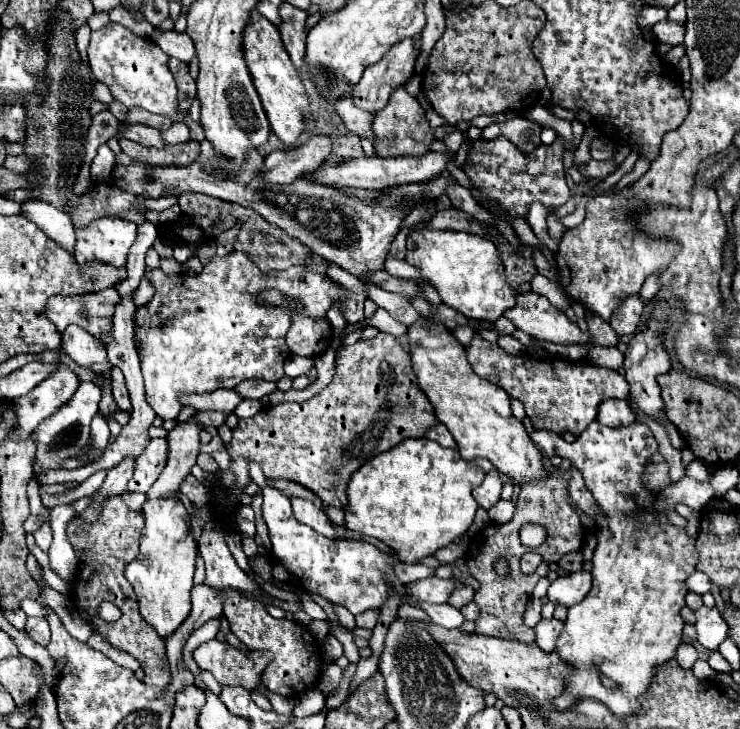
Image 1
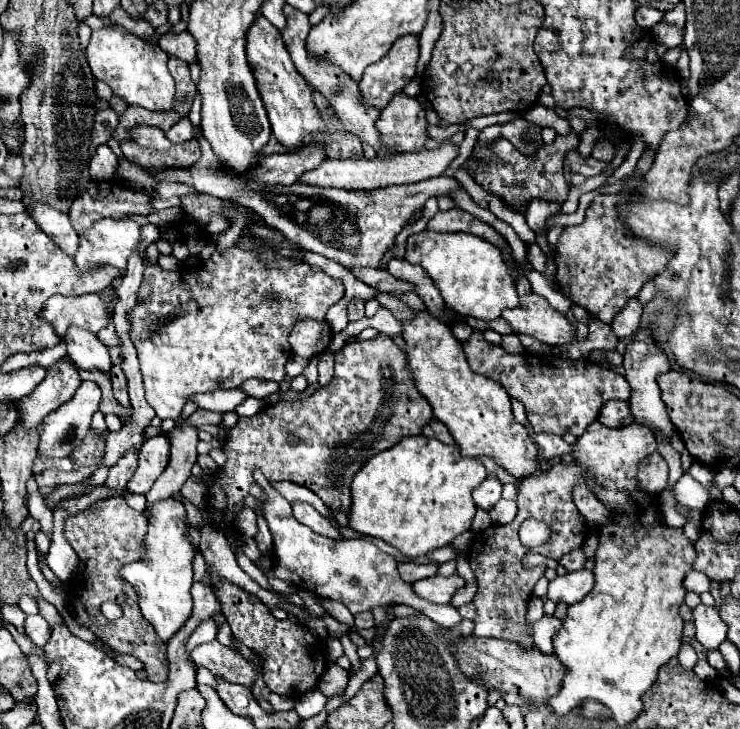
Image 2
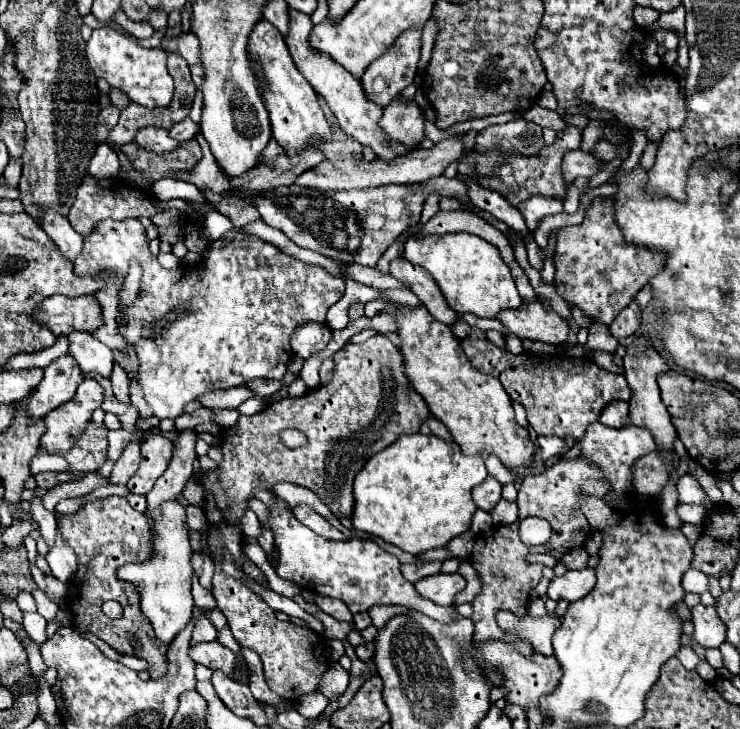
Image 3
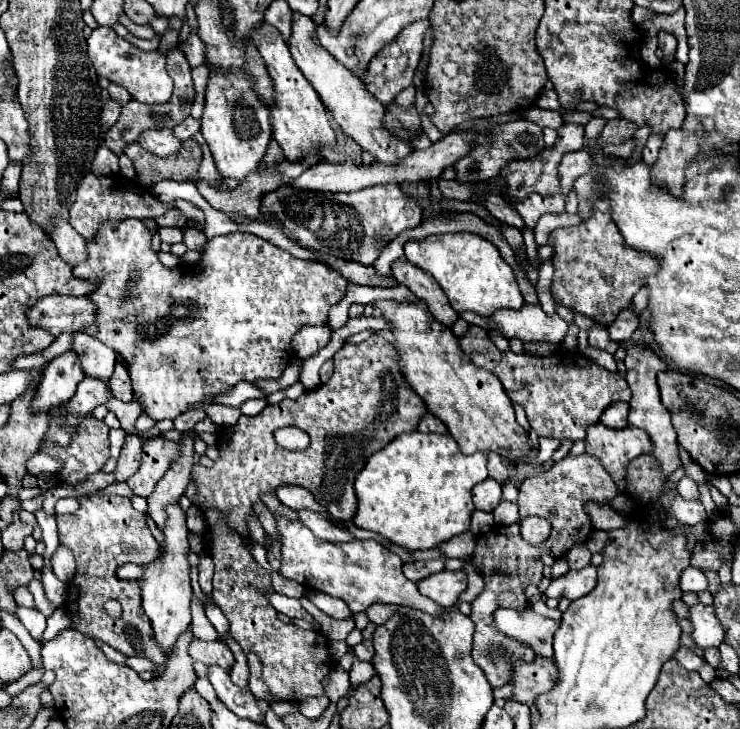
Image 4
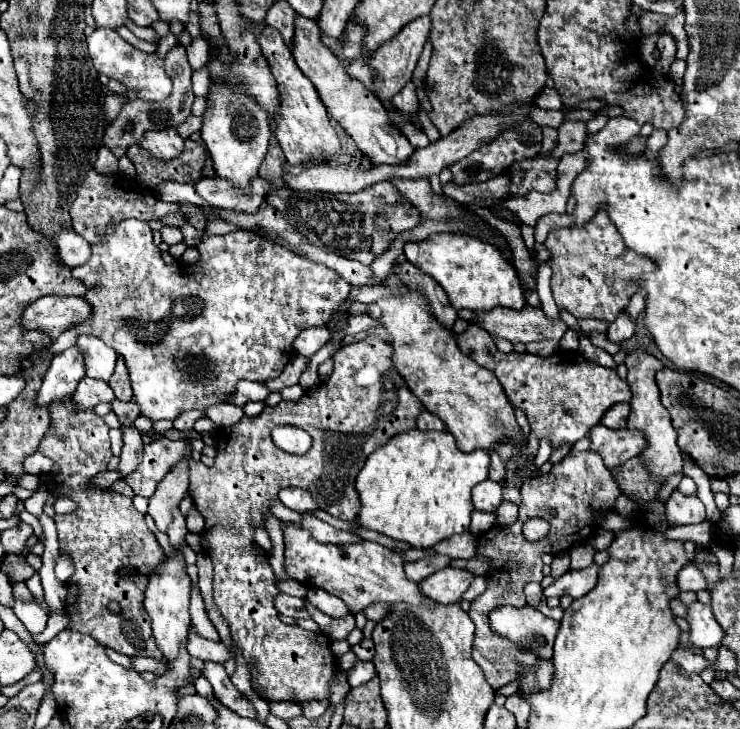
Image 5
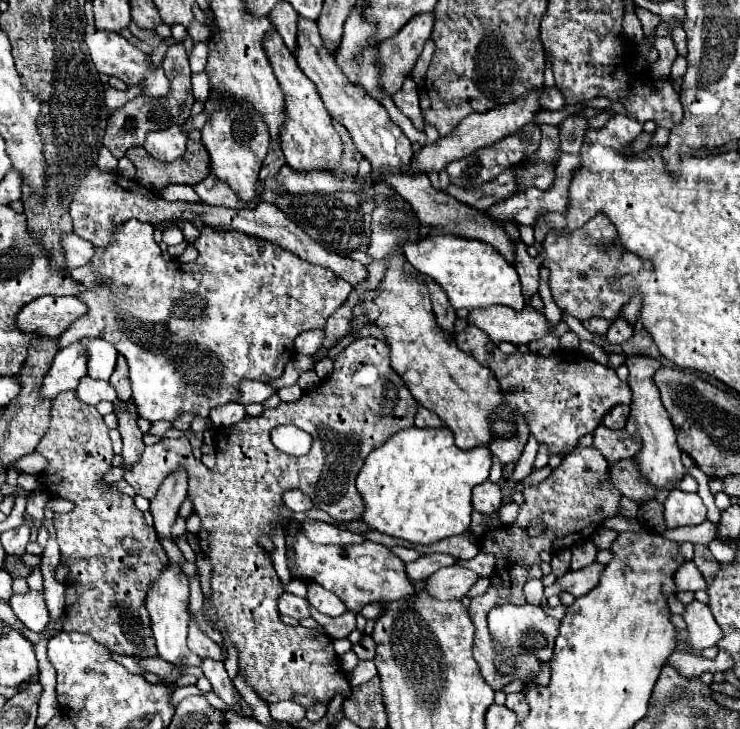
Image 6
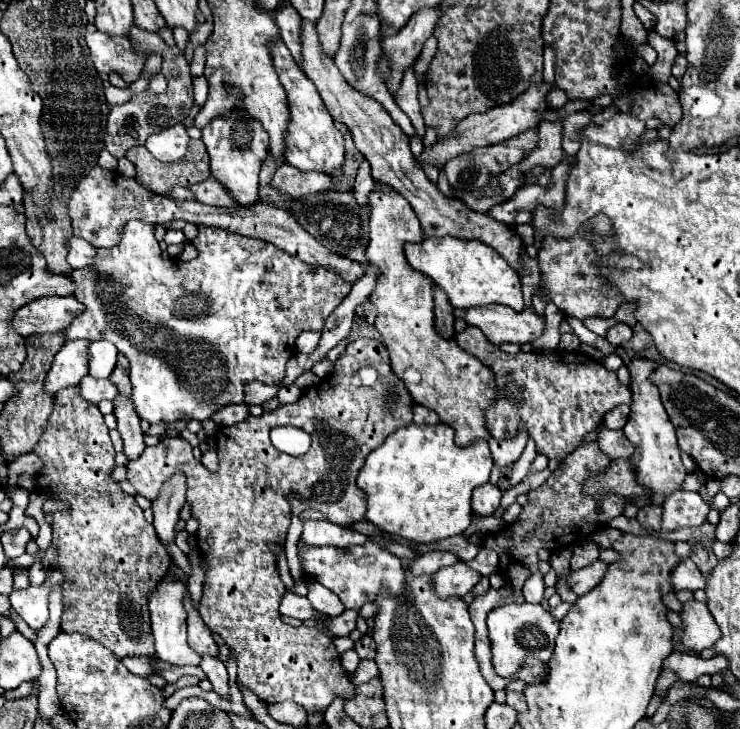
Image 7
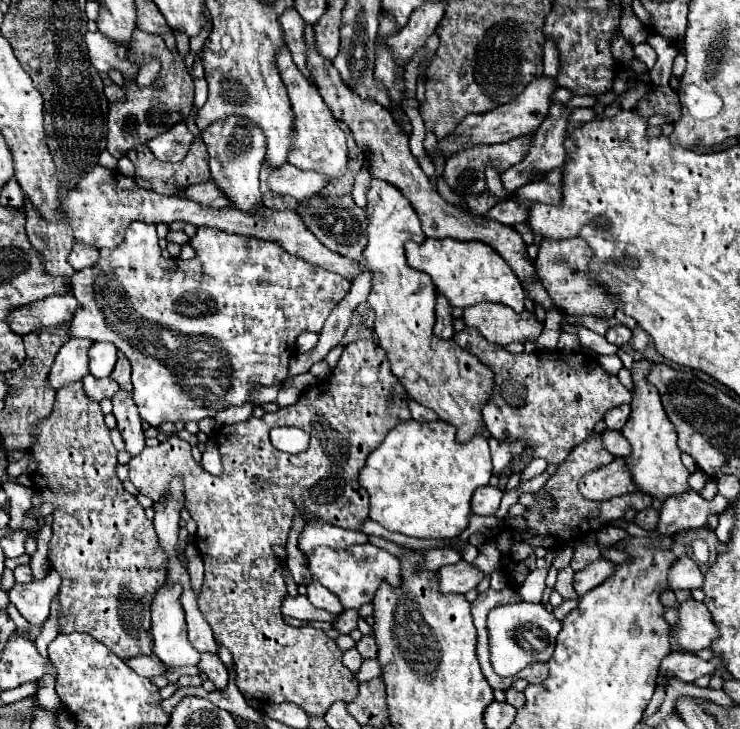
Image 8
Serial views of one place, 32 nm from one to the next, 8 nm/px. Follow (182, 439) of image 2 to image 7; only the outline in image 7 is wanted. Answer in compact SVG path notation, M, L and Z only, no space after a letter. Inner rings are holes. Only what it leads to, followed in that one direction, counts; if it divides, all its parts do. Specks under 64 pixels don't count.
M174 474L162 488L160 496L152 502L154 510L154 528L164 546L174 544L176 540L176 524L180 508L186 502L186 480L182 474Z

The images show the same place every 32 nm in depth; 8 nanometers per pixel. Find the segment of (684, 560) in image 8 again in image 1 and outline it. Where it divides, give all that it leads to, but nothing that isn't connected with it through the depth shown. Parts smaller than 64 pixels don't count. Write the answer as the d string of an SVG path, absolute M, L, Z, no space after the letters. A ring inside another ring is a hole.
M694 572L694 574L690 574L690 576L688 576L686 586L688 586L688 590L690 590L690 592L704 594L704 592L708 592L708 590L710 590L712 582L710 582L710 578L708 578L704 572Z

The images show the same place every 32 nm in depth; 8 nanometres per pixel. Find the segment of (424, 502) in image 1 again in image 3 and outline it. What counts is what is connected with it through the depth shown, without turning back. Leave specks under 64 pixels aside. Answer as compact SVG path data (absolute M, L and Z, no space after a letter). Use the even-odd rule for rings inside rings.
M420 432L404 434L394 444L374 454L356 474L356 508L352 514L352 524L356 530L380 536L382 540L396 544L410 554L420 554L432 548L446 546L454 536L460 536L470 528L470 520L476 512L476 504L472 502L470 492L476 484L484 482L486 476L488 472L482 454L464 456L460 452L460 446L454 444L454 440L440 440L438 436L424 436Z

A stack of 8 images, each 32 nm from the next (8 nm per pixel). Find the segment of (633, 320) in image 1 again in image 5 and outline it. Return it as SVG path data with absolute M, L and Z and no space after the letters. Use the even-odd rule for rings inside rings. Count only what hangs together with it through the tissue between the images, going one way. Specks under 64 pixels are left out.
M624 312L610 324L610 328L608 328L608 332L606 332L608 340L610 340L610 342L616 342L616 344L628 340L632 334L634 334L634 322L632 322Z

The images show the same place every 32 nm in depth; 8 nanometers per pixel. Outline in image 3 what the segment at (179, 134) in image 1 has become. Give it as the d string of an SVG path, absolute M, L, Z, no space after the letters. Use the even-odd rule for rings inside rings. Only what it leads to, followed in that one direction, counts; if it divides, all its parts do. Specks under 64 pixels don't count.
M184 118L170 130L170 136L176 138L178 142L184 142L184 140L194 138L198 134L198 128L200 128L200 124L196 124L192 118Z

